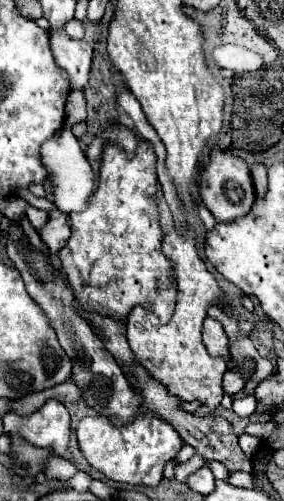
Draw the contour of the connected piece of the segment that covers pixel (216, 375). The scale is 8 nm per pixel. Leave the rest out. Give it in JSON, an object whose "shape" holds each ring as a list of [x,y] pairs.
{"shape":[[[173,228],[163,238],[163,252],[169,256],[173,264],[173,280],[175,280],[175,310],[167,324],[161,324],[153,312],[145,310],[143,306],[137,306],[129,318],[127,318],[127,342],[131,346],[135,364],[145,368],[151,378],[161,382],[169,394],[177,396],[183,402],[201,402],[203,406],[209,406],[211,410],[217,408],[217,404],[223,398],[221,380],[227,372],[223,360],[215,360],[207,354],[203,340],[201,340],[201,326],[207,316],[207,308],[211,304],[223,302],[223,294],[211,272],[205,268],[203,260],[197,256],[195,238],[193,232],[187,228],[187,234],[181,236],[177,228]]]}

